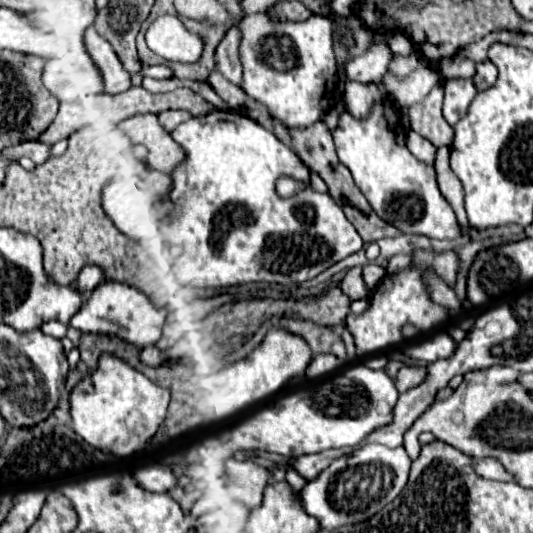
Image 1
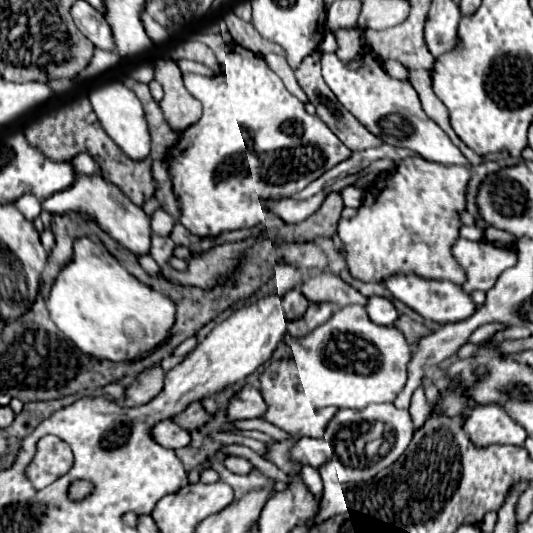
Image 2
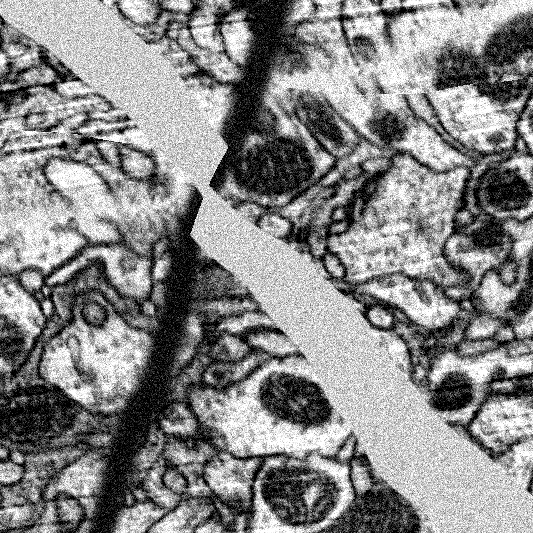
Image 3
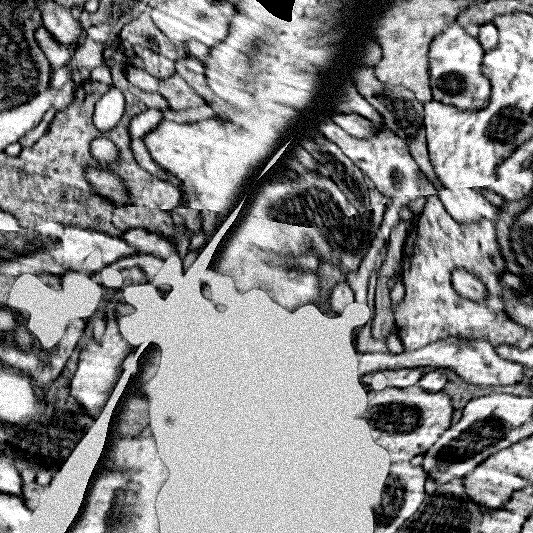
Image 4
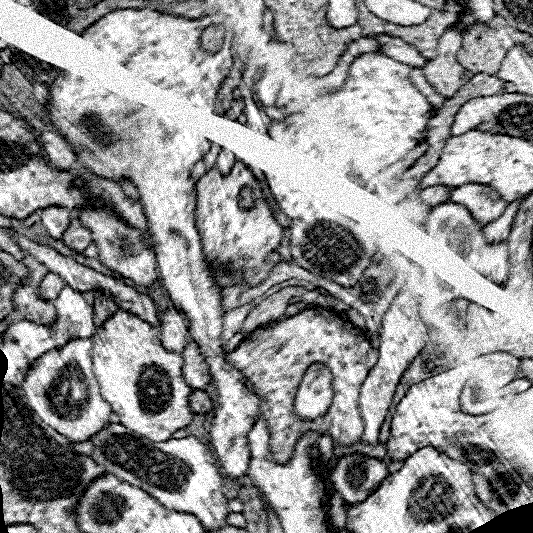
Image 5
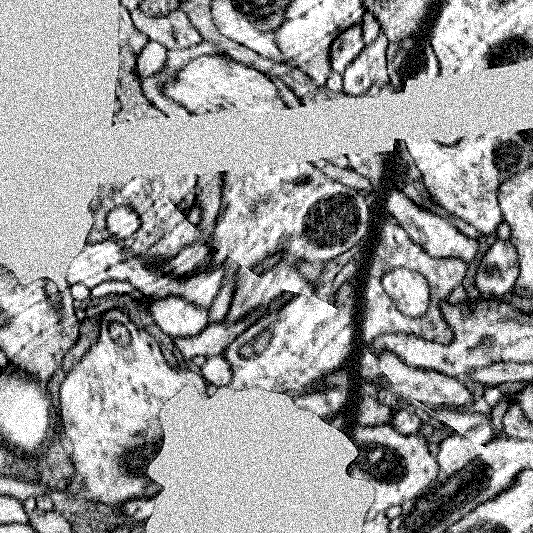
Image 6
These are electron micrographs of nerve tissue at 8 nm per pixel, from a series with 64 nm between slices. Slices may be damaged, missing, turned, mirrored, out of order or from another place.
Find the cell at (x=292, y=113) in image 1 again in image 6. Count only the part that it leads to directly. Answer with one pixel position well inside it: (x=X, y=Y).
(x=329, y=5)

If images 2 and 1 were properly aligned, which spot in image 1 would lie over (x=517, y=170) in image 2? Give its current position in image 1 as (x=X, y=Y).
(x=519, y=251)

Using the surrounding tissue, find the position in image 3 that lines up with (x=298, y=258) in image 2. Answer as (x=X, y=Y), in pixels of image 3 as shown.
(x=233, y=302)

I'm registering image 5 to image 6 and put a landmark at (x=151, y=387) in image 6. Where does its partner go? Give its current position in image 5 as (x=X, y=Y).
(x=191, y=84)

